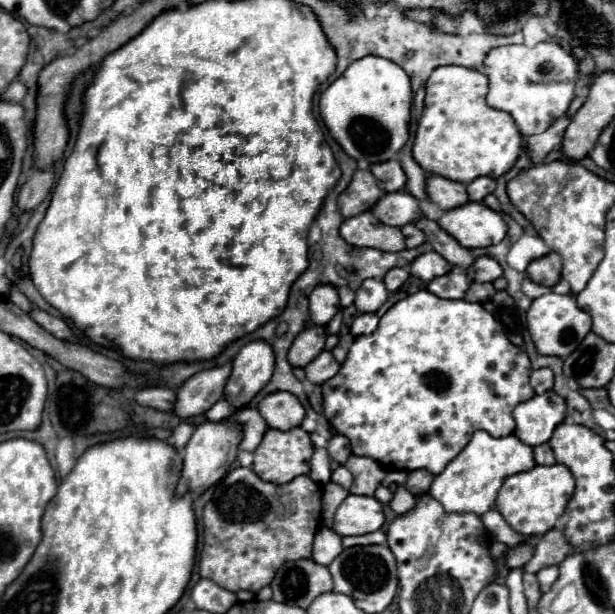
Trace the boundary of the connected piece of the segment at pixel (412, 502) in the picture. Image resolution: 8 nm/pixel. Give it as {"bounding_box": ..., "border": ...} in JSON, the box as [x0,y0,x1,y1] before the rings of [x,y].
{"bounding_box":[390,487,416,515],"border":[[[398,487],[398,491],[394,493],[394,499],[390,501],[390,507],[398,515],[406,515],[408,511],[412,511],[412,507],[416,507],[416,497],[404,487]]]}

